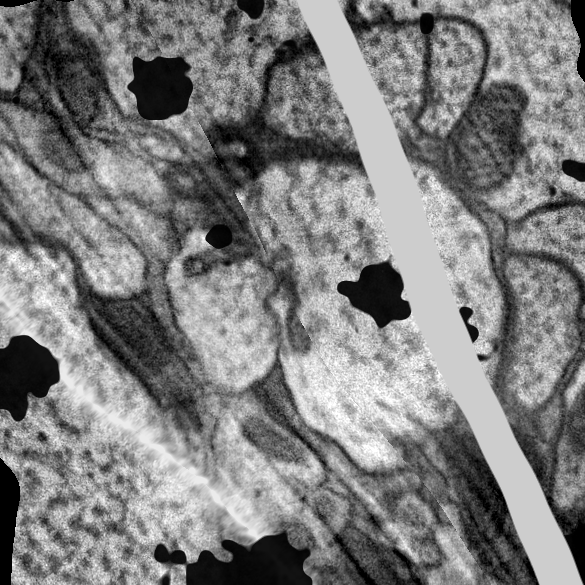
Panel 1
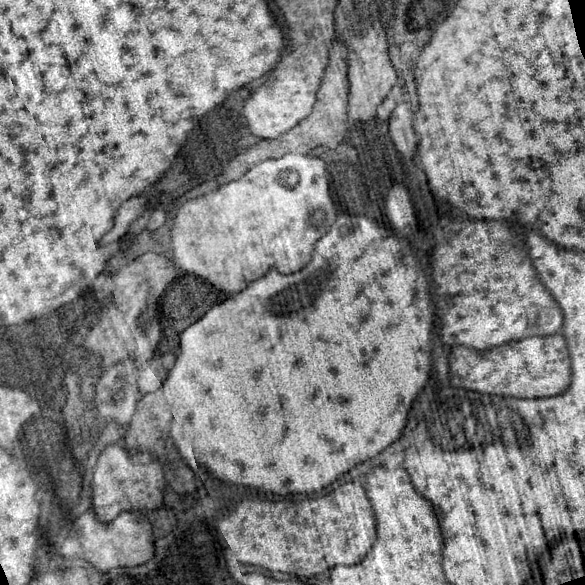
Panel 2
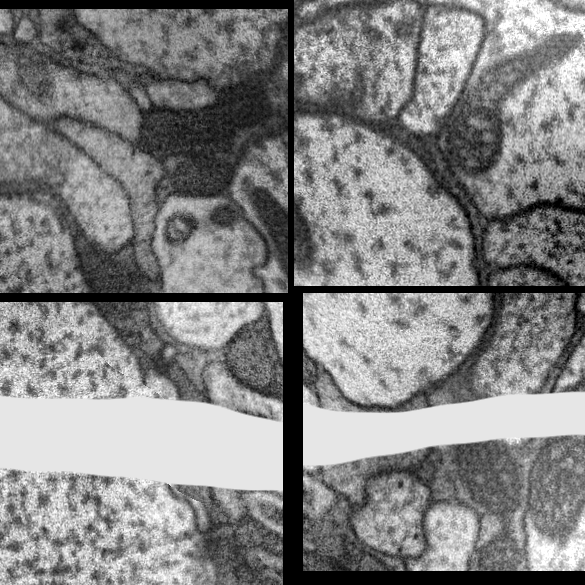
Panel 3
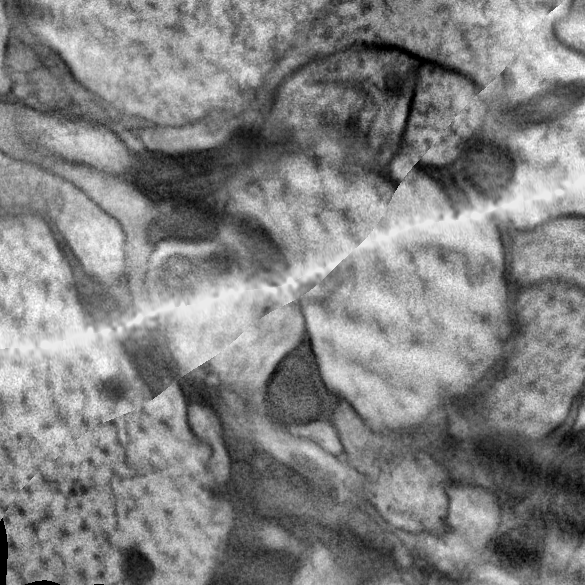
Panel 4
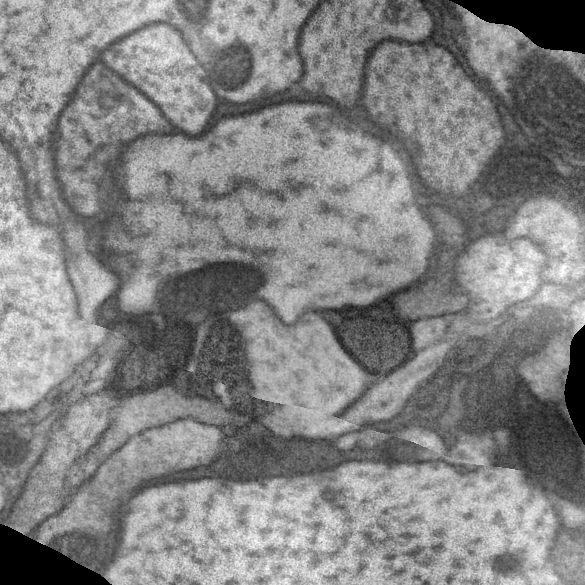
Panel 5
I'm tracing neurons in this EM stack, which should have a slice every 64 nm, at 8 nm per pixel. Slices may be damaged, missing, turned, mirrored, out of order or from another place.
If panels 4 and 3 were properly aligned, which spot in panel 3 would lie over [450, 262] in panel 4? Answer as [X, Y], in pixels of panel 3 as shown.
[418, 248]

